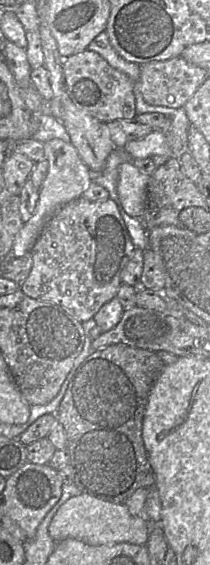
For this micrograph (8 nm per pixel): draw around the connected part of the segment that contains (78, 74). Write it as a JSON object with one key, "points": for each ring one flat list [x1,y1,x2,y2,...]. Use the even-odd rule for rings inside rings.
{"points":[[84,50,63,60,65,91,71,101,104,123,115,120,134,120,137,116,134,83,124,73,111,67,100,55]]}

